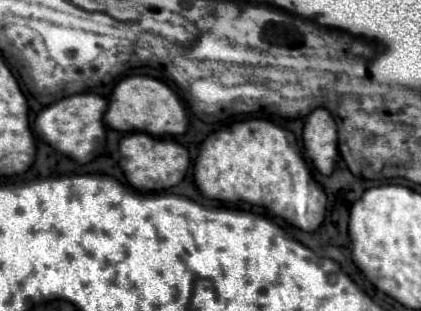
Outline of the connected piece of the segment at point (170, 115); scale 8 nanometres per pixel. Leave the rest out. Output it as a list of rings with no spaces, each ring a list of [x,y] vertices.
[[[134,75],[122,79],[112,97],[110,97],[110,107],[104,115],[104,123],[120,133],[130,133],[130,131],[146,131],[148,135],[164,137],[164,135],[182,135],[186,131],[188,119],[184,107],[180,107],[180,99],[176,93],[162,81],[146,75]]]

